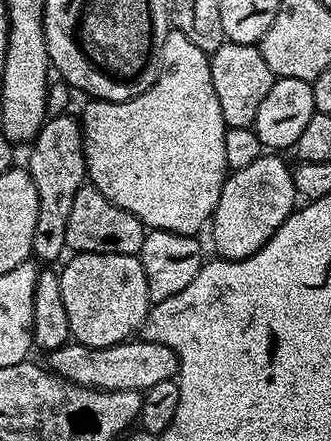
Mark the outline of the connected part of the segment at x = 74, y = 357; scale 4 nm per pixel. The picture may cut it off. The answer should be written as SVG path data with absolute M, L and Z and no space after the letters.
M130 338L110 348L88 348L70 342L48 353L47 360L47 367L54 376L61 376L72 384L99 390L131 390L142 394L159 382L174 379L179 372L176 348L149 342L144 338Z

